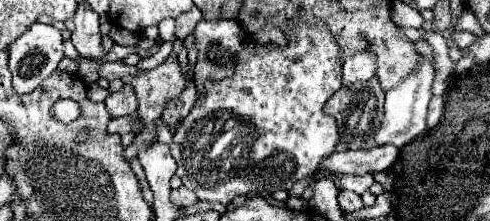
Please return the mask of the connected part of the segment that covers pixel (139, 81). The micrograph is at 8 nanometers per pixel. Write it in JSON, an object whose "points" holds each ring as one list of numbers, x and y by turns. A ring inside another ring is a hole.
{"points":[[167,59,165,63,161,63,159,67,151,69,151,71,139,71,137,67,131,67,131,65,125,65,123,61,107,61,101,65,99,69,99,75,105,77,105,79,121,79,123,83,129,83,133,89,135,89,135,95,137,95,137,101,139,101,139,117,143,121,143,131,135,137,135,141,126,147,123,151,123,156,127,161,131,159,137,159,139,157,139,151,145,149,147,145,151,145,155,139,157,139,157,129,155,129,155,123,161,119,163,115,163,109,167,107,167,103,171,99,175,99,187,85,187,77,181,73,181,67,177,63,177,59]]}

